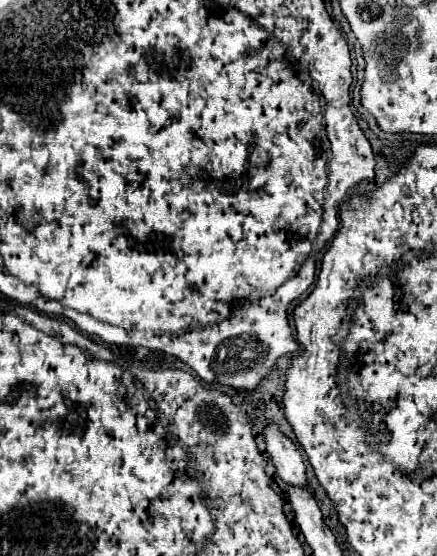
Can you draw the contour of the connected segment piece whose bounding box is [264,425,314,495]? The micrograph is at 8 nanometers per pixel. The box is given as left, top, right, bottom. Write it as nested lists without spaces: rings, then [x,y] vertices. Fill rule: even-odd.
[[[276,425],[266,427],[264,437],[266,437],[266,451],[272,455],[278,477],[286,485],[302,487],[302,489],[306,489],[308,493],[314,495],[314,489],[308,487],[306,467],[304,467],[302,455],[298,453],[296,445],[280,429],[276,429]]]

